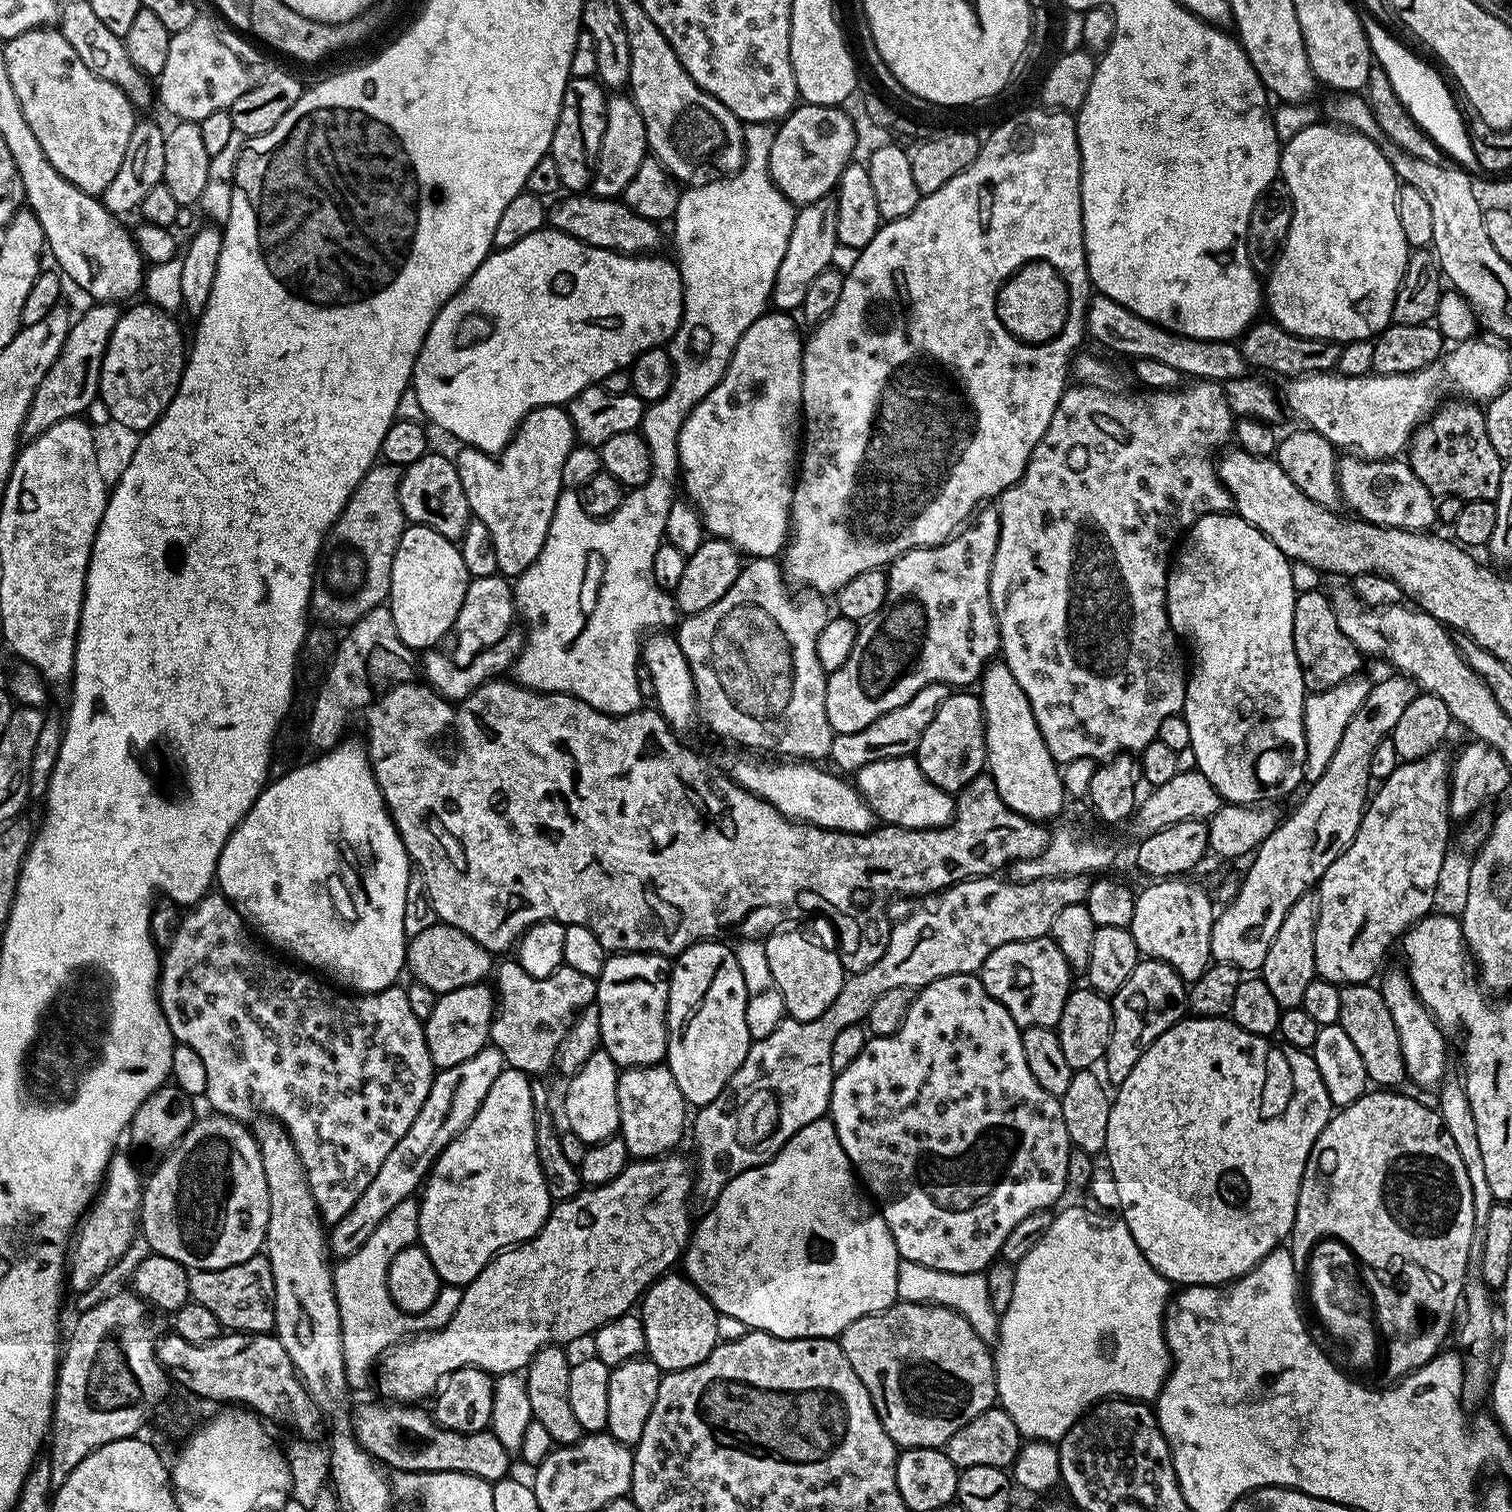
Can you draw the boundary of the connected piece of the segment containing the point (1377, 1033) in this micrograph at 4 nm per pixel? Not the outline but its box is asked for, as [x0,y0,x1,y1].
[1339,983,1405,1090]

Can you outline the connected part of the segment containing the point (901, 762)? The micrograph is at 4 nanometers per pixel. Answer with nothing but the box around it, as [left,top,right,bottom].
[854,755,956,828]

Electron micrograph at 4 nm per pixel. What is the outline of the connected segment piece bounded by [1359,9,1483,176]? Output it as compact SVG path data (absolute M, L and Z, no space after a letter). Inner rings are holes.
M1361 9L1360 21L1367 34L1368 44L1371 46L1373 59L1382 69L1394 88L1399 100L1411 117L1414 118L1423 130L1437 145L1441 153L1450 156L1459 167L1472 176L1483 173L1481 163L1470 146L1467 121L1464 114L1456 106L1457 99L1452 96L1441 76L1430 68L1422 59L1408 50L1400 41L1396 40L1380 23L1377 17L1365 9Z

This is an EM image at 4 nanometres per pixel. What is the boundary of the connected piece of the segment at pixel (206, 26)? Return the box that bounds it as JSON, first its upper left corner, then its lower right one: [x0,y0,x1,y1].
[158,14,252,122]

